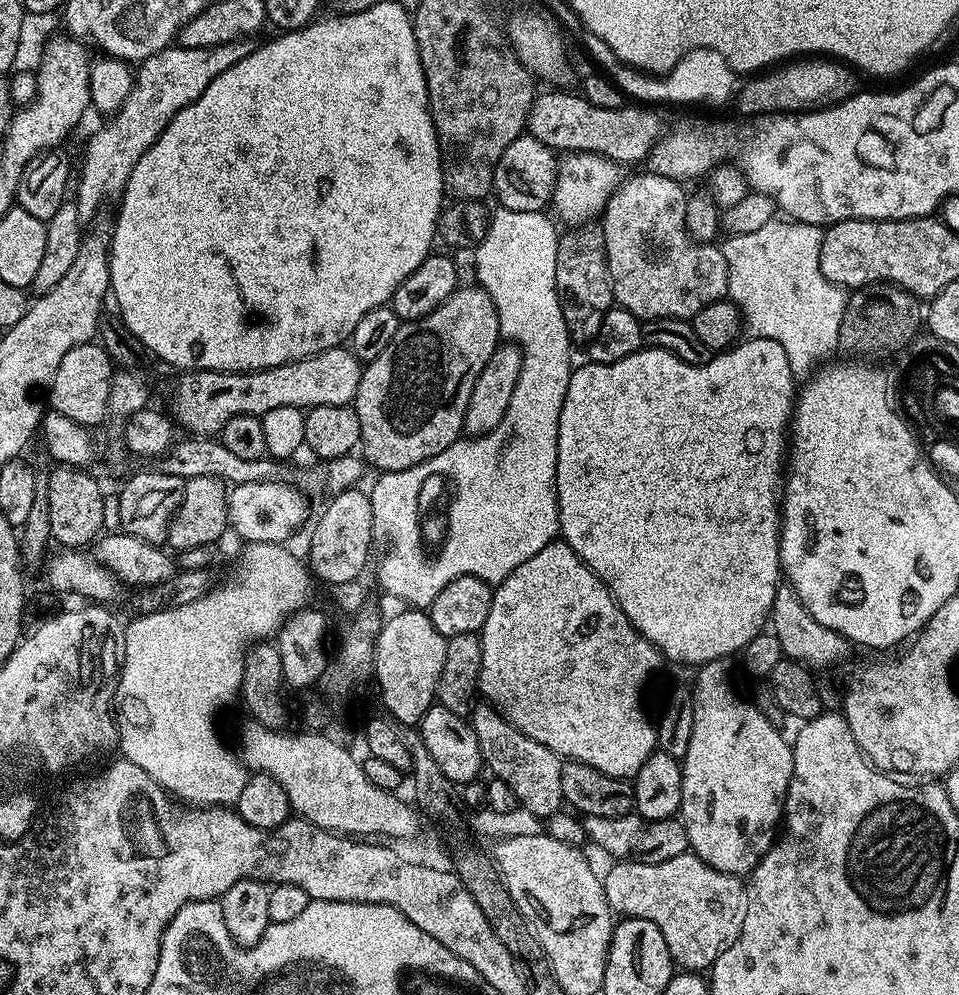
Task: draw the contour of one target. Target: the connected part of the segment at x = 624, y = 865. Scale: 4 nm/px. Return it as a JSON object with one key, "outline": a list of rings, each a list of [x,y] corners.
{"outline":[[[685,854],[678,858],[670,858],[670,862],[645,864],[628,858],[616,862],[608,873],[603,873],[604,893],[613,913],[624,918],[640,916],[644,920],[654,922],[658,930],[662,930],[662,938],[666,938],[666,946],[672,955],[673,965],[684,970],[708,970],[716,963],[724,951],[738,938],[742,930],[742,922],[748,909],[748,893],[746,884],[739,876],[731,876],[725,872],[706,866],[697,856]]]}

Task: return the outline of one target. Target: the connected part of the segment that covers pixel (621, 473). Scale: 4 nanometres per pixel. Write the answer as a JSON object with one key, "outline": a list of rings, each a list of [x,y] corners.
{"outline":[[[744,338],[735,346],[713,355],[711,360],[704,364],[687,364],[674,354],[663,352],[657,348],[645,347],[639,352],[630,354],[613,364],[585,363],[585,368],[577,367],[570,378],[570,386],[566,390],[566,398],[562,402],[562,414],[558,418],[558,462],[556,463],[556,505],[560,511],[559,535],[565,544],[580,555],[584,565],[600,579],[608,588],[610,595],[616,599],[618,606],[630,618],[630,622],[639,630],[644,639],[659,648],[665,657],[677,660],[680,664],[699,666],[708,664],[712,660],[722,660],[735,657],[769,623],[772,615],[772,603],[776,597],[777,588],[782,584],[782,569],[780,566],[780,526],[782,523],[782,477],[786,472],[786,453],[790,448],[790,425],[794,411],[794,401],[798,395],[798,380],[790,370],[790,358],[786,358],[786,350],[778,346],[770,338]]]}

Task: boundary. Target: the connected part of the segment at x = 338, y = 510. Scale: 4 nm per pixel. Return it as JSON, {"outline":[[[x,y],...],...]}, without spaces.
{"outline":[[[354,487],[335,493],[312,532],[312,545],[308,548],[306,560],[315,577],[325,580],[328,586],[360,580],[368,564],[368,551],[374,548],[372,498],[367,491],[360,491],[359,487]]]}

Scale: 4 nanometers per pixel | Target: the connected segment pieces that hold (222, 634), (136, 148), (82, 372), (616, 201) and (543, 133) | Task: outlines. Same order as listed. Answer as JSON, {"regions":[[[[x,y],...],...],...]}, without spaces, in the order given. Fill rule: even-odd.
{"regions":[[[[251,542],[243,545],[244,553],[240,556],[240,565],[236,568],[236,573],[229,578],[225,584],[217,583],[208,589],[208,593],[186,606],[167,607],[158,612],[137,615],[137,620],[130,623],[124,630],[124,646],[122,649],[122,663],[120,666],[120,681],[116,687],[116,698],[114,701],[115,711],[118,713],[118,727],[120,730],[119,751],[123,759],[134,762],[134,766],[142,766],[146,774],[153,776],[164,789],[177,801],[188,806],[232,806],[236,799],[242,794],[246,782],[250,775],[249,769],[245,768],[239,755],[235,751],[228,749],[226,741],[220,737],[220,732],[216,729],[216,711],[224,708],[227,704],[237,703],[240,696],[240,688],[244,685],[244,653],[249,647],[257,642],[267,641],[275,637],[284,623],[287,622],[292,613],[299,612],[309,602],[308,595],[312,592],[313,577],[310,575],[310,568],[303,559],[300,560],[284,544],[267,544],[266,542]]],[[[248,38],[205,48],[169,46],[139,61],[126,102],[122,102],[119,110],[111,113],[105,119],[108,121],[88,140],[84,166],[78,172],[80,186],[74,192],[81,217],[88,218],[107,200],[115,201],[123,196],[130,174],[134,166],[138,166],[138,158],[142,158],[142,154],[154,146],[162,130],[166,130],[166,126],[183,108],[194,103],[204,93],[206,86],[218,78],[218,74],[230,70],[230,66],[249,56],[253,47],[253,41]]],[[[89,342],[74,346],[54,370],[52,385],[46,389],[46,400],[51,411],[58,414],[66,414],[66,418],[74,418],[74,422],[85,426],[100,424],[104,415],[109,415],[108,399],[110,398],[110,386],[112,385],[112,373],[114,363],[108,356],[107,350],[99,343]]],[[[644,170],[641,176],[631,176],[621,183],[602,213],[613,301],[627,312],[633,312],[641,321],[652,320],[655,316],[688,320],[707,304],[728,296],[726,258],[715,243],[700,244],[689,234],[686,226],[686,191],[681,181],[671,180],[651,170]]],[[[544,92],[537,95],[528,115],[527,135],[542,142],[547,148],[560,154],[574,152],[599,152],[617,162],[643,161],[660,140],[660,116],[648,106],[625,106],[618,110],[602,110],[572,92]]]]}

